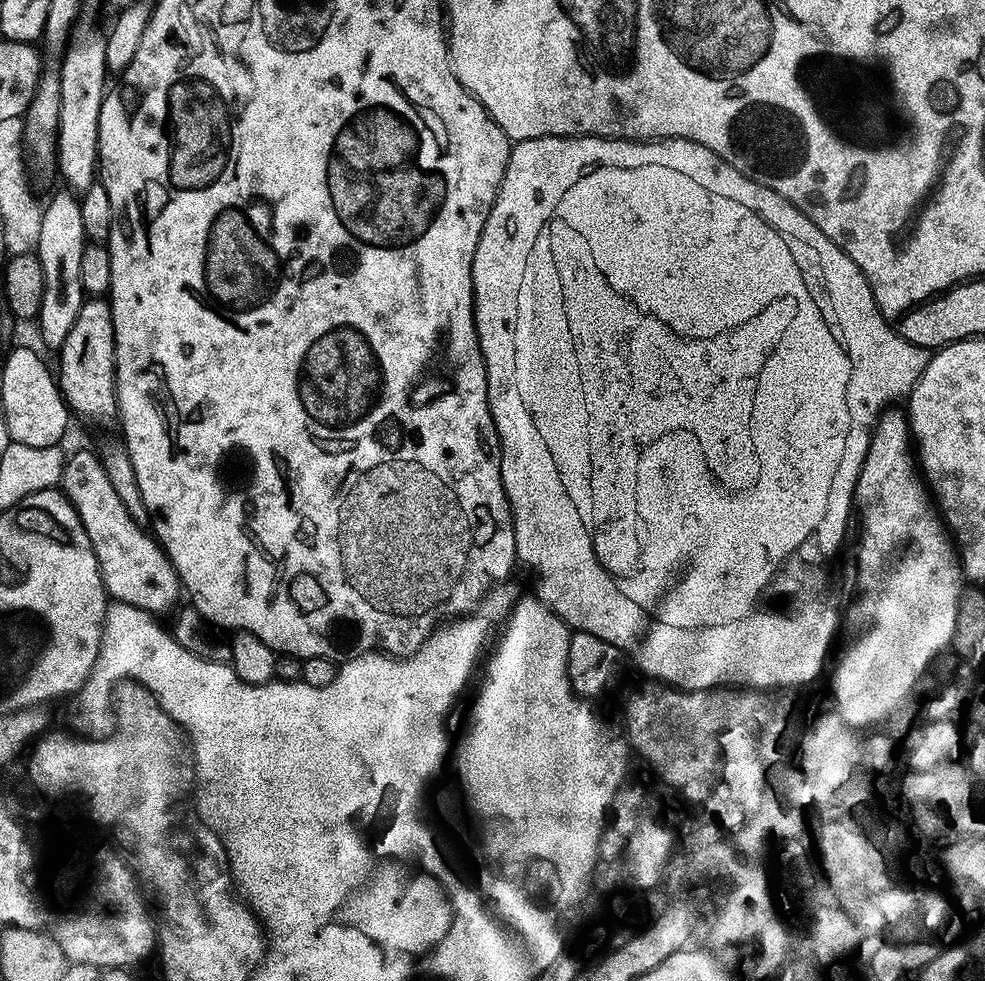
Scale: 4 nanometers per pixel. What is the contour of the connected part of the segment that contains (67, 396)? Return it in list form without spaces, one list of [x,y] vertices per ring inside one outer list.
[[[104,298],[85,299],[84,305],[78,310],[78,318],[74,318],[74,326],[70,326],[70,334],[66,334],[66,342],[58,350],[60,356],[60,372],[58,368],[58,383],[60,392],[64,395],[64,403],[68,405],[73,413],[76,412],[84,420],[93,420],[96,424],[104,424],[107,420],[115,421],[118,413],[116,410],[116,335],[114,334],[114,322],[112,321],[112,305]]]

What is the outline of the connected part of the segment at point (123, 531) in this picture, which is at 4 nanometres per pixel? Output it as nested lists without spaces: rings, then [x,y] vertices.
[[[88,450],[71,453],[64,464],[60,488],[75,507],[90,538],[105,593],[117,603],[138,606],[155,616],[174,607],[182,594],[176,569],[159,543],[130,518],[102,466],[101,457]]]

